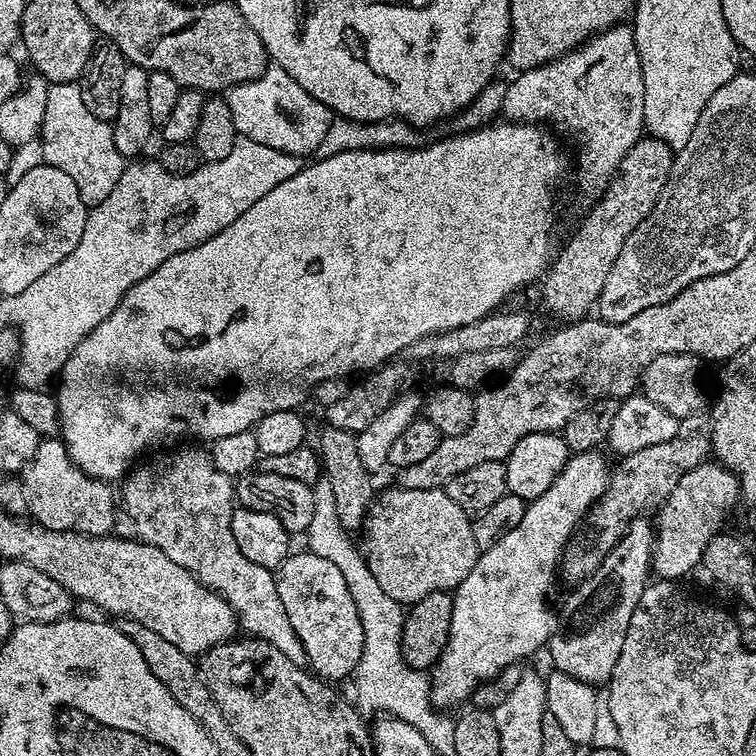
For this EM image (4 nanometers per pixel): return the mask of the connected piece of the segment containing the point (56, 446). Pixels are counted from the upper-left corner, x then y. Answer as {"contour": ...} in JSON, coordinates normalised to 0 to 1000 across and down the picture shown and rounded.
{"contour":[[[54,581],[29,634],[37,655],[37,677],[46,692],[66,701],[112,704],[116,709],[140,709],[149,702],[156,684],[156,656],[148,652],[149,642],[110,624],[93,606],[83,581]]]}

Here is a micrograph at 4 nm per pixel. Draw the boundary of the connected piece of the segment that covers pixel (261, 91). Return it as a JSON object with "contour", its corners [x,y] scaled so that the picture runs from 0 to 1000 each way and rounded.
{"contour":[[[356,86],[341,104],[303,118],[299,127],[313,176],[321,183],[365,198],[406,208],[427,194],[442,151],[431,139],[389,107],[380,90]]]}

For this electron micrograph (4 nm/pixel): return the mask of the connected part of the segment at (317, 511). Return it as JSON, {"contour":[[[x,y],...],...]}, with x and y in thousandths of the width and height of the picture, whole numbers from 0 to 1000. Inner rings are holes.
{"contour":[[[429,632],[417,642],[418,663],[415,664],[415,687],[405,705],[406,729],[421,733],[423,738],[431,738],[452,754],[452,762],[463,775],[463,786],[468,791],[470,800],[474,802],[474,810],[479,817],[479,839],[481,840],[481,853],[479,854],[479,870],[474,876],[468,890],[471,899],[471,915],[476,919],[475,930],[483,931],[487,937],[503,942],[497,944],[512,944],[515,948],[525,952],[534,952],[538,958],[546,958],[552,966],[574,987],[578,996],[597,997],[601,992],[601,956],[597,951],[591,952],[589,943],[582,939],[574,939],[571,930],[571,901],[567,890],[558,884],[544,884],[532,865],[532,833],[534,832],[534,816],[537,813],[536,800],[529,799],[505,775],[500,775],[500,765],[489,754],[483,731],[471,726],[471,720],[464,714],[462,705],[451,696],[447,685],[447,675],[442,675],[442,648],[437,648],[437,638]]]}

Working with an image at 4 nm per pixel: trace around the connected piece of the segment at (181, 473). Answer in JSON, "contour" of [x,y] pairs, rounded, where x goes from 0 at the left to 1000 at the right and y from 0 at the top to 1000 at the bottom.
{"contour":[[[233,590],[229,598],[217,598],[213,603],[206,603],[202,608],[181,612],[163,631],[164,656],[161,651],[161,672],[172,685],[177,688],[181,697],[180,709],[198,722],[209,722],[209,728],[214,728],[214,733],[220,733],[222,738],[235,743],[238,749],[247,753],[249,757],[257,758],[271,775],[280,778],[290,788],[298,788],[302,799],[313,810],[316,824],[320,827],[324,837],[332,839],[335,843],[351,847],[357,854],[362,854],[368,860],[373,860],[373,865],[378,865],[378,870],[384,870],[384,876],[401,880],[405,869],[402,866],[402,856],[399,849],[392,843],[389,828],[384,825],[384,817],[378,810],[378,802],[373,802],[373,791],[368,791],[368,775],[361,753],[341,749],[341,743],[331,743],[331,738],[325,738],[325,733],[320,733],[320,728],[315,728],[315,717],[310,717],[310,701],[304,701],[304,690],[307,689],[307,675],[310,671],[310,635],[308,631],[294,627],[294,622],[288,622],[283,616],[276,594],[270,590],[259,590],[265,593],[238,593],[243,590]]]}

